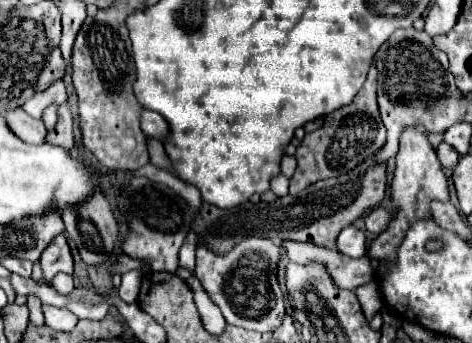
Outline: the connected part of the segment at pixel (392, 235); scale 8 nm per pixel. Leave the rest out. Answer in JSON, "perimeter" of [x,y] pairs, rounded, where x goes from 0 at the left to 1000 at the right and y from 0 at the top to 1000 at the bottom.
{"perimeter":[[[879,362],[854,379],[850,408],[845,408],[845,443],[837,455],[837,519],[828,531],[828,577],[841,601],[841,630],[828,647],[828,659],[820,665],[820,676],[803,682],[786,711],[786,746],[794,758],[820,752],[833,758],[837,752],[837,729],[845,723],[858,671],[892,636],[909,636],[909,595],[913,583],[951,583],[951,542],[947,542],[947,519],[934,496],[934,478],[926,466],[926,449],[917,437],[917,426],[905,408],[905,379],[896,362]]]}

